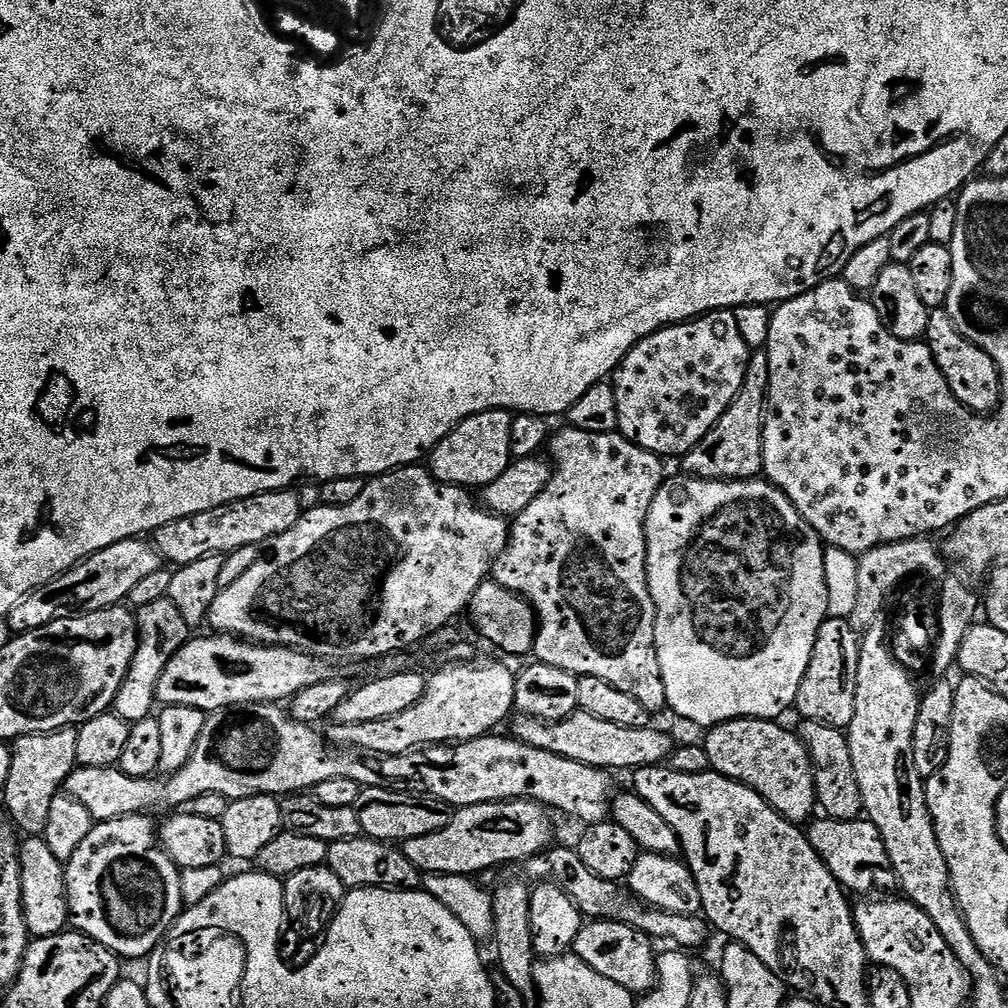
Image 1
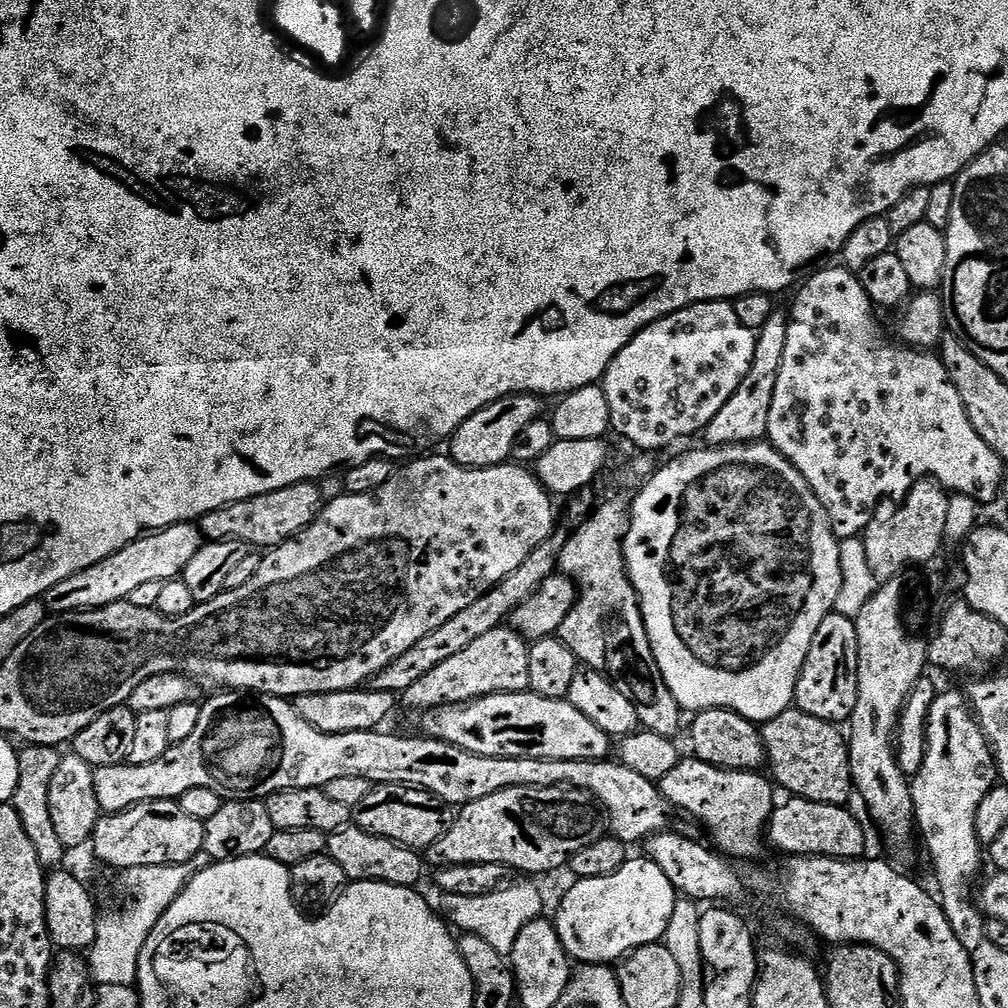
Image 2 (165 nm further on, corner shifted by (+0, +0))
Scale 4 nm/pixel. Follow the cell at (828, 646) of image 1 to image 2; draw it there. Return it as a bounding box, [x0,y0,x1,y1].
[794,610,858,726]

